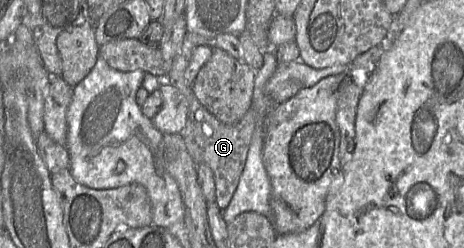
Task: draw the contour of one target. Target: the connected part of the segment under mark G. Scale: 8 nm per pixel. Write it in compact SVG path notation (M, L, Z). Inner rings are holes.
M187 32L181 50L174 59L172 68L168 72L165 81L177 88L187 101L186 125L180 134L185 142L187 151L196 164L203 163L211 168L215 182L215 202L221 210L224 210L233 197L246 164L252 134L256 126L256 112L250 108L236 124L224 124L199 102L192 90L192 86L187 84L184 73L194 48L200 44L208 44L209 41L199 39L198 36Z

